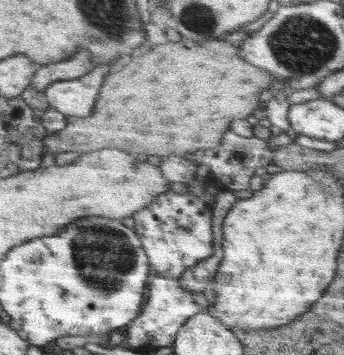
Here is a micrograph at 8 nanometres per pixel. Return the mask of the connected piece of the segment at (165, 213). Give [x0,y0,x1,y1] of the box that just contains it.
[134,190,213,277]

